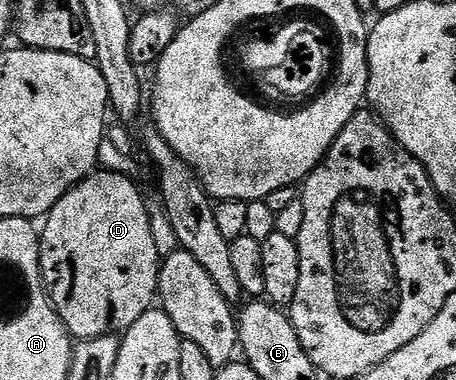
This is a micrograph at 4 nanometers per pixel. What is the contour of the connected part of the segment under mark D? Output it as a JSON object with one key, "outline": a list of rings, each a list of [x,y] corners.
{"outline":[[[96,170],[95,174],[87,179],[83,179],[73,189],[69,189],[65,193],[65,197],[61,197],[61,201],[57,201],[57,205],[53,205],[53,209],[47,214],[45,222],[42,224],[44,227],[41,227],[39,243],[40,271],[43,274],[43,285],[47,288],[47,297],[50,299],[51,304],[55,306],[55,312],[58,313],[61,321],[76,340],[122,333],[133,325],[133,321],[137,321],[137,317],[141,317],[145,312],[152,310],[153,304],[156,302],[159,290],[161,256],[157,249],[157,241],[153,241],[153,233],[151,232],[152,212],[150,210],[147,211],[147,203],[143,200],[143,195],[139,192],[139,187],[134,183],[135,181],[134,178],[118,175],[115,171]]]}

